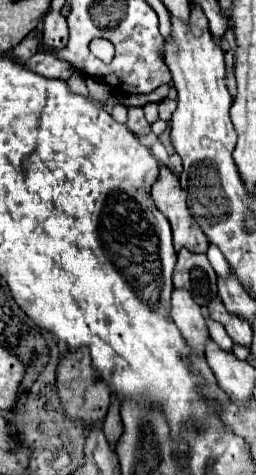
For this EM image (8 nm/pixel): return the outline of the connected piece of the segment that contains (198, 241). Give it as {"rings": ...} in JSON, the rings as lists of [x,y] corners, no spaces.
{"rings":[[[163,163],[159,165],[159,179],[151,187],[151,197],[157,209],[171,223],[175,249],[179,251],[181,247],[187,247],[193,253],[206,253],[209,241],[201,229],[197,229],[197,221],[193,221],[187,209],[185,191],[179,185],[179,175],[169,171]]]}

